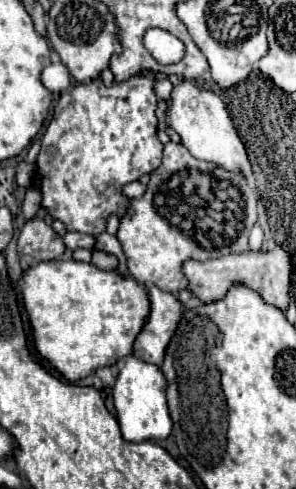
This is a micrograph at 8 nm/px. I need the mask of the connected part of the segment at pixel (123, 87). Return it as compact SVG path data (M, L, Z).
M142 70L140 74L132 76L130 80L122 82L122 84L112 84L110 88L104 86L100 78L88 82L88 84L76 84L76 86L72 86L68 92L64 92L64 94L60 96L60 100L58 100L58 104L56 104L56 108L54 108L54 118L50 120L50 124L48 124L44 136L42 136L42 148L40 148L40 154L38 154L38 160L36 160L36 168L38 168L38 188L40 188L40 194L42 194L42 208L46 208L46 212L48 212L54 220L60 220L60 222L66 226L66 230L84 232L84 234L90 234L90 236L98 236L98 234L106 232L106 222L108 222L108 218L110 218L112 214L116 214L118 218L122 218L122 214L126 214L126 210L130 208L130 198L126 198L126 196L122 194L124 184L134 182L134 180L138 180L140 176L154 172L154 170L160 166L160 162L162 162L162 142L160 142L158 136L156 136L156 130L158 130L156 106L158 106L160 98L156 96L154 86L156 86L158 80L156 80L154 76L144 74L144 72L146 72L146 70Z

